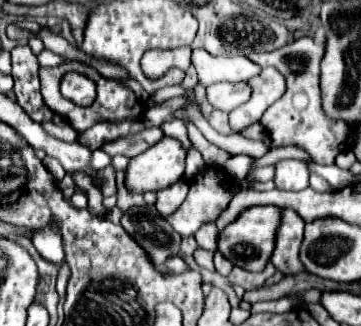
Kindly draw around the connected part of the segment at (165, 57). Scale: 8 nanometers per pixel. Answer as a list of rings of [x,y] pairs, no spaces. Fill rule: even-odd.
[[[177,48],[177,50],[147,51],[141,59],[141,67],[145,75],[150,79],[159,79],[169,68],[179,68],[187,72],[191,66],[191,48]]]

